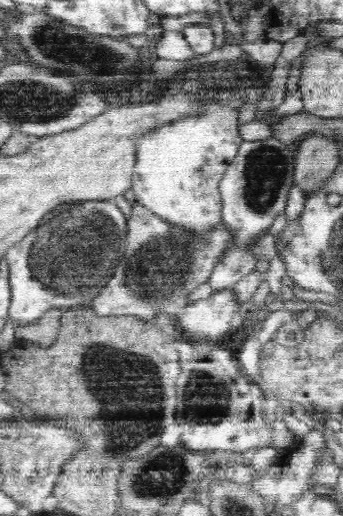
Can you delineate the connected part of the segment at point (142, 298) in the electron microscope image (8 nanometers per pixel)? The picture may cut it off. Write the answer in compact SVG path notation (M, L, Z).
M138 202L132 206L132 215L126 225L126 249L123 259L116 266L101 294L92 300L91 307L101 316L131 315L149 321L153 321L155 310L164 310L177 325L178 315L187 305L187 290L208 280L217 258L228 244L225 227L221 224L211 231L209 246L204 246L185 231L164 223Z

